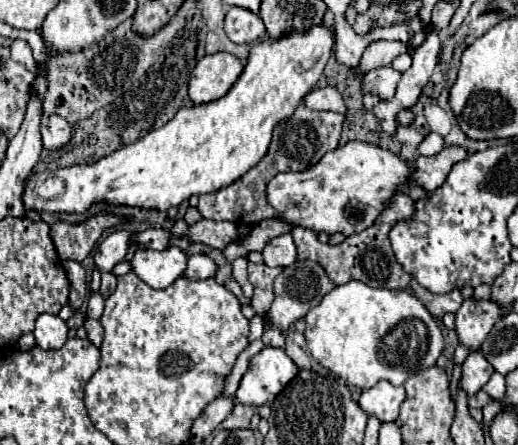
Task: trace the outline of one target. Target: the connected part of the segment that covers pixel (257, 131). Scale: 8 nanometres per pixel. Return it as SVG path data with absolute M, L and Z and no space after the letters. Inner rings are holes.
M328 24L312 26L310 30L292 30L282 38L256 44L248 54L244 72L226 96L208 104L180 108L162 128L104 156L96 164L30 176L26 180L24 206L38 212L84 212L94 202L108 202L168 210L192 194L210 194L230 186L258 164L268 150L274 126L290 118L302 98L316 86L332 54L332 46L334 32ZM48 174L58 174L66 184L64 194L52 200L36 194L36 188Z

